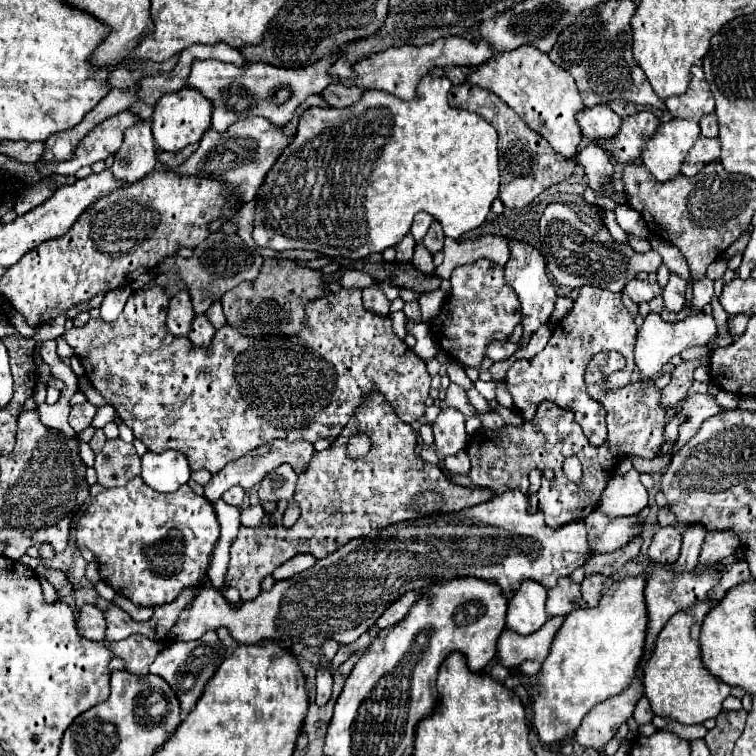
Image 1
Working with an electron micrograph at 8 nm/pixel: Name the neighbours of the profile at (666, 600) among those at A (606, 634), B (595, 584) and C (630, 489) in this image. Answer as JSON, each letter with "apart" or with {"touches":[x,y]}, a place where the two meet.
{"A":{"touches":[646,610]},"B":"apart","C":"apart"}

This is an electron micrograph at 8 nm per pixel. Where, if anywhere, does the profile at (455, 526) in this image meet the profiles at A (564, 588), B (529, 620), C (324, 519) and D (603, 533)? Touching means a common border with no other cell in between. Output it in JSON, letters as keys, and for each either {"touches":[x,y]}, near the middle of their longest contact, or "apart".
{"A":{"touches":[557,581]},"B":{"touches":[533,581]},"C":{"touches":[342,545]},"D":{"touches":[587,537]}}

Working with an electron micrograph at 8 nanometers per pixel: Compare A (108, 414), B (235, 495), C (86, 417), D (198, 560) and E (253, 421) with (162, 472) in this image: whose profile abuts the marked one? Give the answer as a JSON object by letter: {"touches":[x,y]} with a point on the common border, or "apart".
{"A":"apart","B":"apart","C":"apart","D":{"touches":[159,491]},"E":{"touches":[177,451]}}

